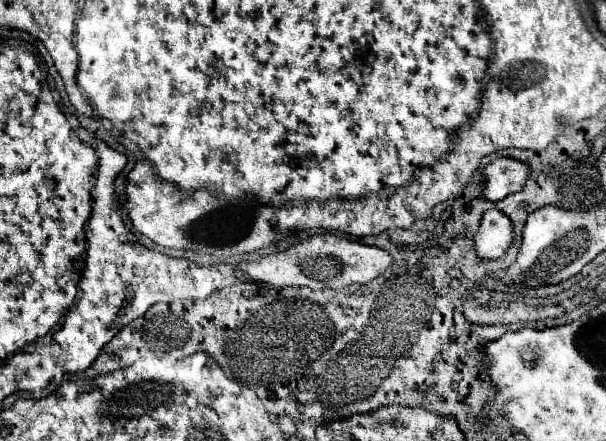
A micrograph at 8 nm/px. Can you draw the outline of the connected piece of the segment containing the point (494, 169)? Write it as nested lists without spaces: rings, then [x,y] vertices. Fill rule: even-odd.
[[[508,157],[496,159],[484,169],[482,199],[492,203],[506,199],[510,193],[516,193],[524,187],[528,173],[530,173],[530,167],[516,159],[508,159]]]

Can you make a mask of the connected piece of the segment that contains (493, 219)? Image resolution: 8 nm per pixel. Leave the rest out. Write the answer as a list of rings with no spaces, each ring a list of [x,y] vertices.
[[[490,209],[482,215],[478,233],[474,235],[474,249],[480,259],[502,257],[512,243],[512,223],[498,209]]]

